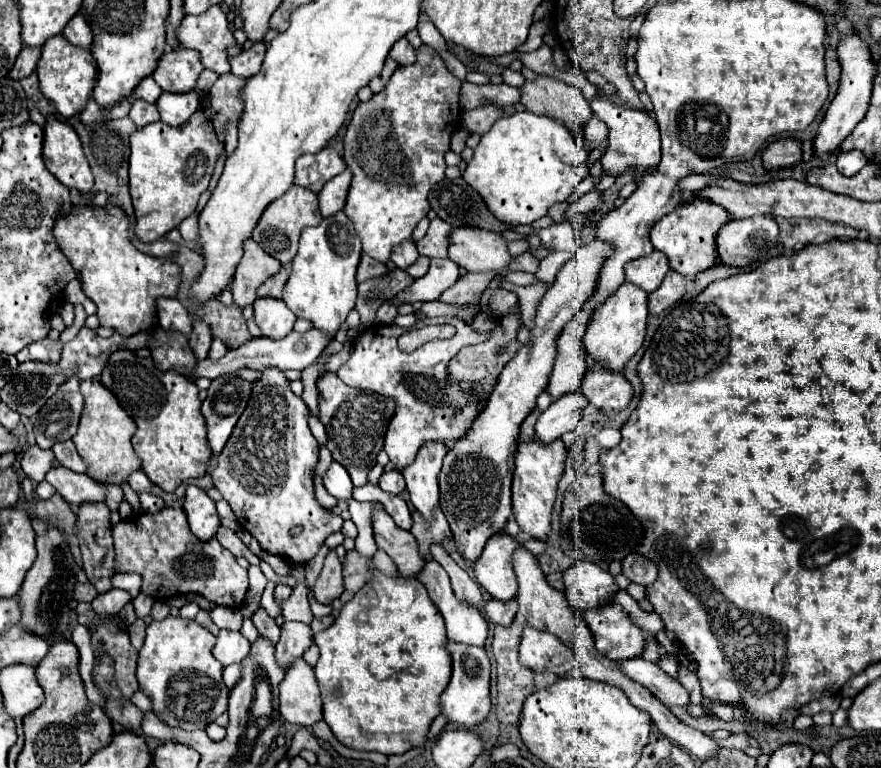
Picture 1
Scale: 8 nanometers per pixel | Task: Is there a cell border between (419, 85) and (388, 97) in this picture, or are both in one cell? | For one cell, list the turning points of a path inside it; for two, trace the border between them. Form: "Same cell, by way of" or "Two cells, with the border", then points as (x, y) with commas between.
Same cell, by way of (401, 83)

